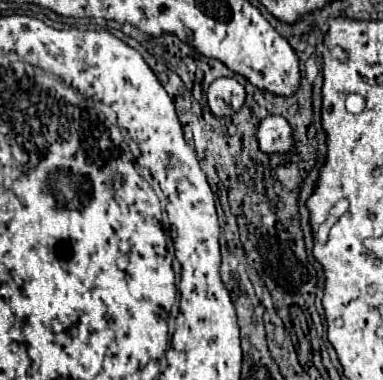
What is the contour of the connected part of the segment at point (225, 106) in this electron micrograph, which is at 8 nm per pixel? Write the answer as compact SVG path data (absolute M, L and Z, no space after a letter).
M220 77L208 89L210 111L214 115L218 115L218 117L236 113L242 107L244 97L246 97L246 91L244 91L244 87L236 79Z

